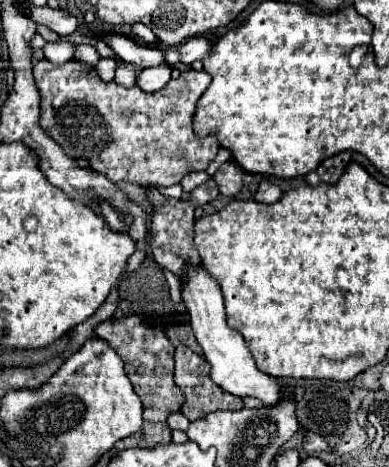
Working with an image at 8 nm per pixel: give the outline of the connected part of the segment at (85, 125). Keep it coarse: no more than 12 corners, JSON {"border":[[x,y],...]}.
{"border":[[34,61],[40,127],[110,181],[170,187],[220,149],[198,137],[210,85],[106,83]]}

